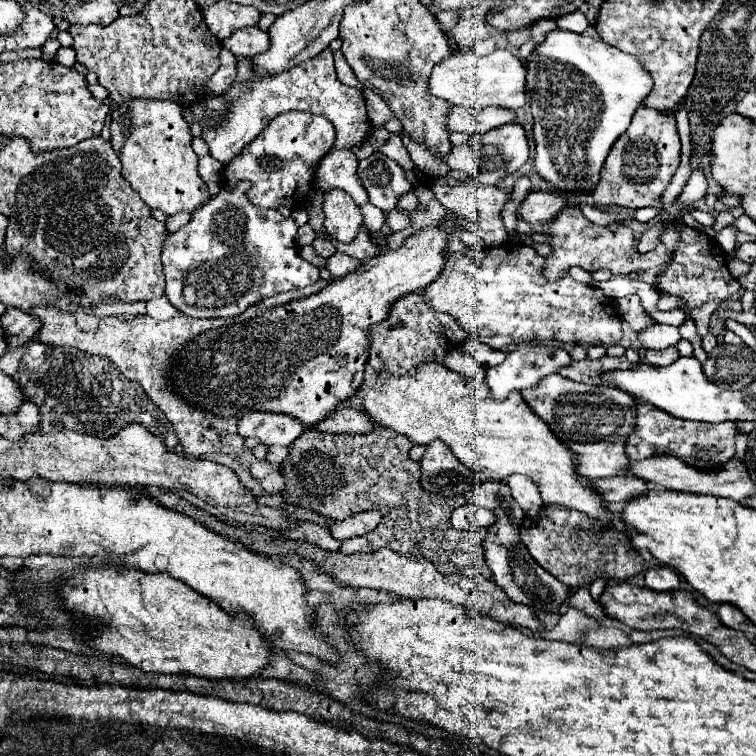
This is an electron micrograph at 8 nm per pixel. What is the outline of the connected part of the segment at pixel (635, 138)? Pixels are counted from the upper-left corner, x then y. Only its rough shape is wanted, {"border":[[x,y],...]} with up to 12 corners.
{"border":[[641,106],[593,198],[657,206],[681,164],[673,114]]}

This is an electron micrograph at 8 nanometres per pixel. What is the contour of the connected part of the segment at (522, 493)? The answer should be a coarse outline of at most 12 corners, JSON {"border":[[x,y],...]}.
{"border":[[509,476],[507,486],[527,516],[543,502],[527,476]]}

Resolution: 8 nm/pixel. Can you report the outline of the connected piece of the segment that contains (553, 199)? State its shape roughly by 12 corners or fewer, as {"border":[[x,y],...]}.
{"border":[[529,192],[521,216],[541,226],[553,220],[573,198]]}

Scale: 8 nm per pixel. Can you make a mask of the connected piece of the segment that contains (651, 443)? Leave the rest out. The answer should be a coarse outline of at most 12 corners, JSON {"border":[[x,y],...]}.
{"border":[[635,398],[629,460],[675,456],[713,470],[735,454],[737,426],[667,416]]}

